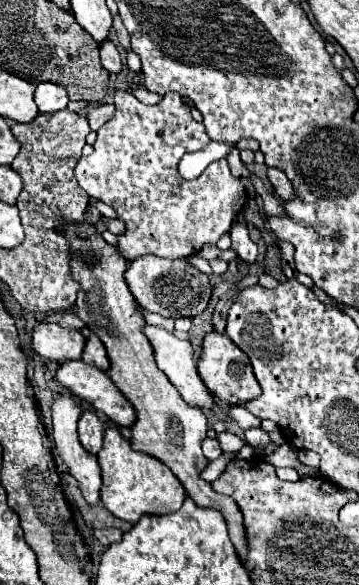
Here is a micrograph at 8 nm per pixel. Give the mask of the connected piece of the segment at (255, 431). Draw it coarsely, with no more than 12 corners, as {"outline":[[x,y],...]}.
{"outline":[[252,427],[246,435],[246,443],[260,455],[270,443],[270,437],[262,427]]}

